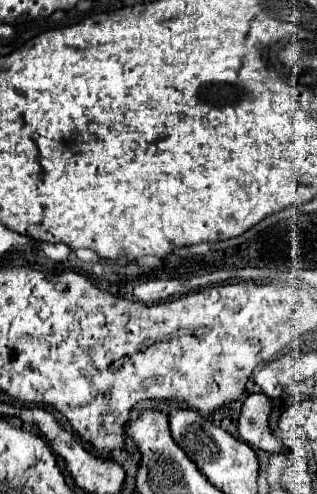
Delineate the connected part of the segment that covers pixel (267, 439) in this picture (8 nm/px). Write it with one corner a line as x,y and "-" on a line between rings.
264,393
248,395
238,417
238,433
246,443
258,449
264,449
268,453
280,453
284,445
278,437
270,433
270,427
268,427
270,407
272,407
272,401
264,397

